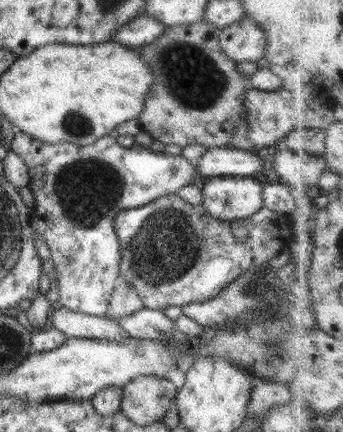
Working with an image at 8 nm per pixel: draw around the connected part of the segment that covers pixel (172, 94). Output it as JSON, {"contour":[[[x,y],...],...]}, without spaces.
{"contour":[[[202,20],[192,23],[176,25],[173,27],[164,27],[160,36],[157,36],[153,41],[148,44],[135,47],[135,51],[142,62],[146,62],[146,66],[150,69],[150,74],[153,76],[152,84],[149,91],[146,92],[143,100],[143,109],[137,116],[137,122],[140,129],[148,132],[153,140],[158,140],[163,145],[176,144],[176,146],[184,147],[187,144],[201,144],[205,149],[218,148],[228,146],[231,134],[235,124],[243,121],[243,108],[241,107],[241,96],[246,88],[244,77],[236,70],[236,65],[233,60],[230,60],[221,50],[218,44],[218,35],[220,29],[216,28],[213,24],[208,24]]]}

